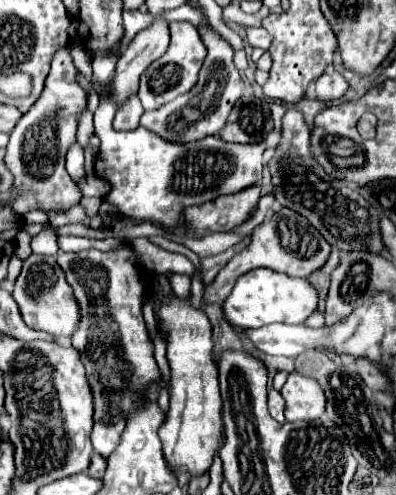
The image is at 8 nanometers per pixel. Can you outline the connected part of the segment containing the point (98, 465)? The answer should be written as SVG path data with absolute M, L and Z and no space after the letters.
M98 453L92 455L92 463L90 463L90 477L104 477L104 471L106 471L106 459Z

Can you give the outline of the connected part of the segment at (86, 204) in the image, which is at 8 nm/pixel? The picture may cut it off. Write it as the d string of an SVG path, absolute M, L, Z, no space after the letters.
M82 197L80 205L85 209L87 218L85 224L89 223L89 220L98 215L99 207L102 203L102 199L96 197Z

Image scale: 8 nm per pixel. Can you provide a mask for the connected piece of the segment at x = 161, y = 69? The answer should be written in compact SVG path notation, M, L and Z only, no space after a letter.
M186 21L170 23L170 35L172 35L172 39L170 39L168 51L160 59L150 63L148 69L140 77L138 97L140 97L142 107L146 111L158 109L158 107L170 103L172 99L176 99L178 95L188 93L198 81L198 71L200 71L202 61L206 57L206 47L204 47L204 43L200 39L198 29L194 29L192 23L186 23Z

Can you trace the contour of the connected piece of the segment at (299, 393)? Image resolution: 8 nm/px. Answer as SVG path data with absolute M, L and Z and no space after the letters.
M290 373L280 393L286 401L286 421L314 421L324 413L326 399L322 387L310 377Z

